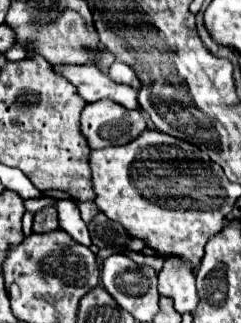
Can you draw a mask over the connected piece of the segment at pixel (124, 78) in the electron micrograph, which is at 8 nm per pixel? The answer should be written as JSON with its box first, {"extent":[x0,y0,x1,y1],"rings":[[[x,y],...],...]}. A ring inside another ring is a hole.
{"extent":[109,60,141,90],"rings":[[[115,60],[111,66],[109,66],[109,76],[115,80],[115,82],[123,82],[127,86],[135,86],[137,90],[141,88],[141,82],[135,74],[135,70],[131,66],[127,66],[125,62],[119,62]]]}

